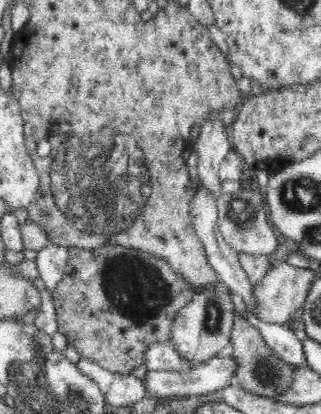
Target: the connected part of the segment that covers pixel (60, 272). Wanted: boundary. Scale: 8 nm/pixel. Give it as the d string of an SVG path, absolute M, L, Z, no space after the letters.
M47 244L36 252L35 265L39 278L44 281L47 290L51 291L66 274L67 248Z

